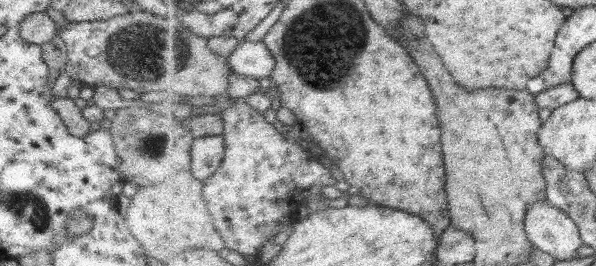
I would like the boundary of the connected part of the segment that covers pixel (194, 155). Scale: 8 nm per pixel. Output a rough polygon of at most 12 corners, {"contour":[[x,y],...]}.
{"contour":[[223,135],[196,139],[191,171],[201,182],[215,175],[227,145]]}

